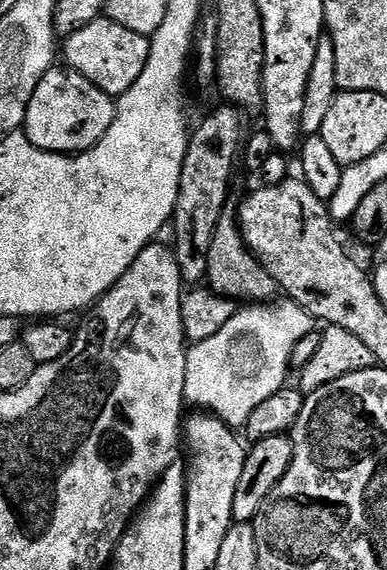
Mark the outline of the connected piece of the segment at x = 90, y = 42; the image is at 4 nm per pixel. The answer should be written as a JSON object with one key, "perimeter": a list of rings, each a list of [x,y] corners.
{"perimeter":[[[101,17],[88,23],[74,34],[67,36],[63,44],[62,55],[66,57],[65,64],[76,72],[82,73],[90,82],[98,85],[107,95],[118,97],[127,89],[136,86],[149,60],[149,36],[136,33],[113,19]]]}

